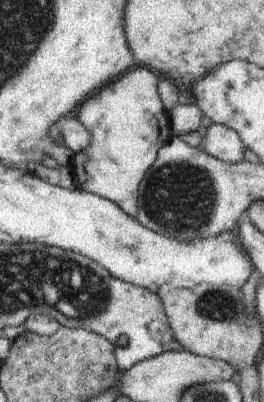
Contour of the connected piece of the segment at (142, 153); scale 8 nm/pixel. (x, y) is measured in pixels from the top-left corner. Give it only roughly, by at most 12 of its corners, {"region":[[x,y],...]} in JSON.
{"region":[[143,66],[78,105],[86,192],[137,218],[137,194],[172,137]]}

